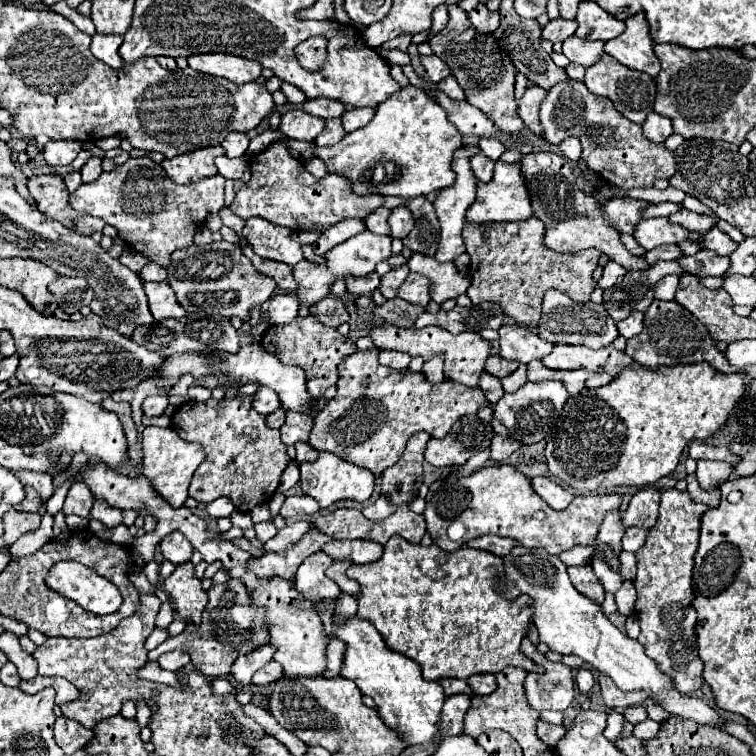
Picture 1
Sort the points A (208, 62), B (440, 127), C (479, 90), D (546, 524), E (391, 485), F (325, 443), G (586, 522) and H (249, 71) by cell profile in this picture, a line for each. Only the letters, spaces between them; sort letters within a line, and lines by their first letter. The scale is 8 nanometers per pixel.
A H
B
C
D G
E
F

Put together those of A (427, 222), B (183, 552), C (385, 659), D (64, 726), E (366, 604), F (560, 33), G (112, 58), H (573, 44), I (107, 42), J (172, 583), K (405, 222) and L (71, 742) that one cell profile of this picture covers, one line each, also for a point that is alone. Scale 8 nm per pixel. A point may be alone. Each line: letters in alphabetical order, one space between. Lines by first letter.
A
B
C
D L
E
F
G I
H
J
K

